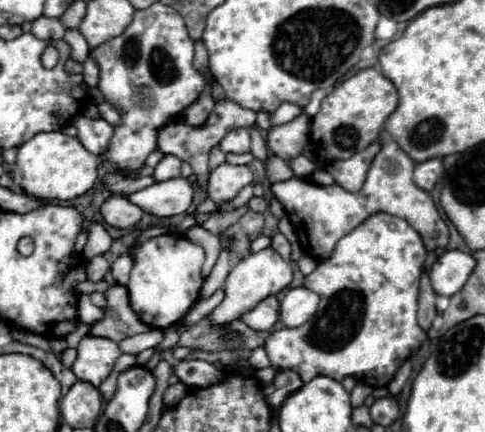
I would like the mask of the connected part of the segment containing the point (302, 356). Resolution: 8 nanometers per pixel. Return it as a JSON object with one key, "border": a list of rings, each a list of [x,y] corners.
{"border":[[[376,212],[366,218],[350,234],[340,238],[328,260],[320,262],[318,268],[304,278],[304,286],[320,296],[316,314],[298,328],[280,328],[266,338],[264,350],[272,368],[294,370],[304,384],[314,376],[330,376],[338,382],[342,382],[344,376],[352,376],[372,388],[386,386],[404,360],[426,340],[426,332],[416,322],[424,258],[426,248],[418,232],[406,220],[386,212]]]}

